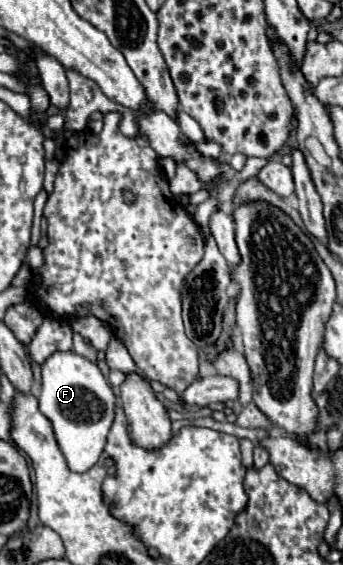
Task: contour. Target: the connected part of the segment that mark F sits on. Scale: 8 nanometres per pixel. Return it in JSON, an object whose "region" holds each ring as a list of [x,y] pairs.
{"region":[[[58,351],[42,365],[40,411],[50,419],[56,441],[72,471],[84,473],[98,463],[114,419],[114,403],[116,395],[108,387],[102,371],[82,355]]]}

